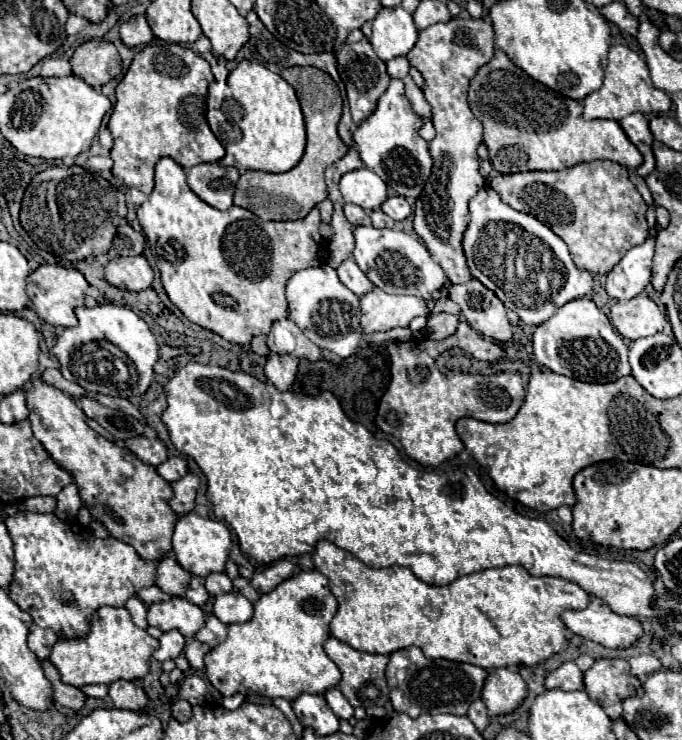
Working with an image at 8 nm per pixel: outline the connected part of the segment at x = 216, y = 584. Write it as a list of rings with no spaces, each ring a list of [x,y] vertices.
[[[212,573],[212,575],[208,575],[206,581],[204,581],[204,587],[210,593],[210,597],[234,591],[234,585],[232,585],[232,581],[230,581],[230,577],[226,573]]]

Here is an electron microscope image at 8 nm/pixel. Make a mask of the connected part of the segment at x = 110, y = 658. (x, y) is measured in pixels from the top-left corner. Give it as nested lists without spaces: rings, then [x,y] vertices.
[[[102,607],[94,613],[92,631],[88,637],[78,641],[58,641],[50,653],[50,661],[60,671],[64,683],[74,687],[84,685],[110,685],[118,679],[136,681],[142,679],[150,669],[150,657],[158,649],[158,639],[150,637],[144,629],[132,623],[126,609]]]

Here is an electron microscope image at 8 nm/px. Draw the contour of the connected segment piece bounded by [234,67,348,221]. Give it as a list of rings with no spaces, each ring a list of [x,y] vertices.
[[[290,67],[282,71],[282,77],[296,89],[296,95],[300,99],[308,143],[300,163],[286,173],[276,175],[262,171],[244,171],[240,175],[236,183],[234,205],[252,211],[262,221],[294,221],[306,217],[314,205],[322,203],[328,197],[324,183],[326,167],[348,153],[348,147],[342,143],[336,131],[342,115],[342,97],[332,77],[316,67]]]

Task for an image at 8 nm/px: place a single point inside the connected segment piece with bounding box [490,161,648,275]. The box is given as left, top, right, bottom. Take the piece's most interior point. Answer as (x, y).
(593, 207)

